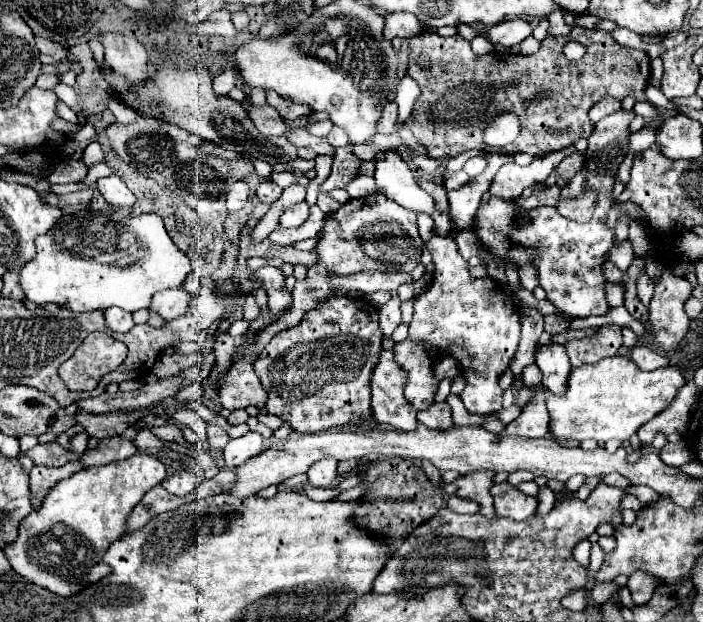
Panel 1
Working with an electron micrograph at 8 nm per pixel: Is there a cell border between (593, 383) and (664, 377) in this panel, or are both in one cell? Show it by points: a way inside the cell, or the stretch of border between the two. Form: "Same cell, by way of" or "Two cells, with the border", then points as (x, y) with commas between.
Same cell, by way of (633, 393), (662, 384)

